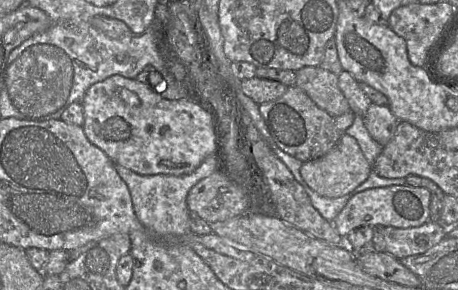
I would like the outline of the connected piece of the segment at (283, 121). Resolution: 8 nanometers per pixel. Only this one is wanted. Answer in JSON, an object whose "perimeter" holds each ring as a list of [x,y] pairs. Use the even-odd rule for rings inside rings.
{"perimeter":[[[297,86],[288,87],[281,97],[260,104],[258,109],[274,144],[302,162],[315,160],[327,154],[352,125],[355,117],[352,111],[340,116],[330,115]]]}

